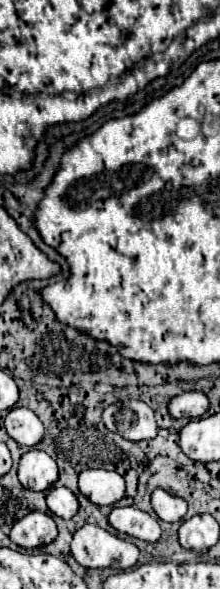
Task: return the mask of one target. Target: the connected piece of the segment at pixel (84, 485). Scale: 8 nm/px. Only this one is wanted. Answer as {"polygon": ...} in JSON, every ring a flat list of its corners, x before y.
{"polygon":[[87,469,79,475,79,491,95,505,115,505,125,497,125,479,117,471]]}

